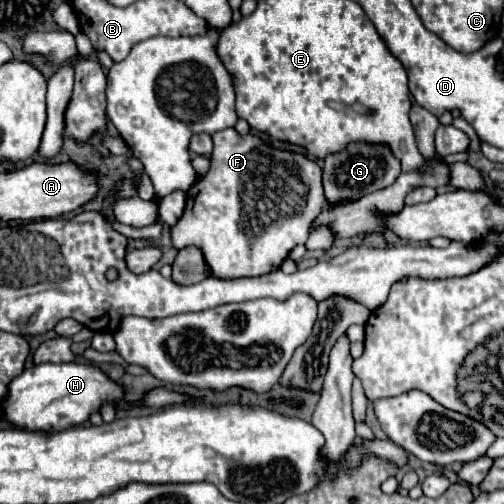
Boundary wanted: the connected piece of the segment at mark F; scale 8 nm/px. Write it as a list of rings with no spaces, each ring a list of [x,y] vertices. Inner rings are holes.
[[[226,128],[224,132],[216,132],[212,140],[214,152],[210,156],[210,170],[198,176],[194,186],[186,192],[186,210],[176,226],[172,226],[172,242],[176,248],[190,244],[202,248],[214,276],[242,278],[272,272],[296,244],[308,240],[312,222],[324,206],[322,170],[316,160],[298,152],[272,148],[256,134],[240,136],[234,128]]]

